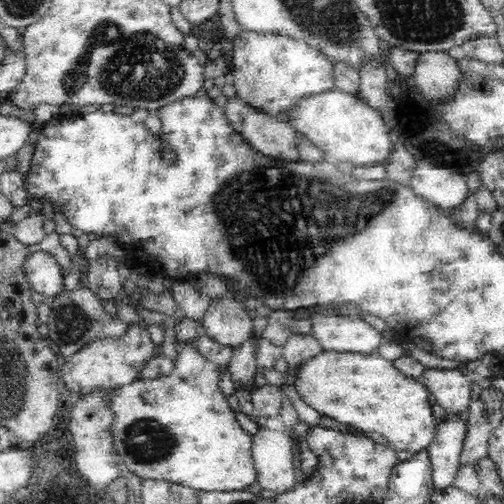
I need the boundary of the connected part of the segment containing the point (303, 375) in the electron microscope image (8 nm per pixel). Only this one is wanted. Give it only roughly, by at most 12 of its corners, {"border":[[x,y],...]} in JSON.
{"border":[[323,351],[300,398],[394,451],[426,451],[438,421],[423,380],[380,355]]}

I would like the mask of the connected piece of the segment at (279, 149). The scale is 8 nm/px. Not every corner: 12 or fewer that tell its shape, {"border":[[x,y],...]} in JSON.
{"border":[[235,95],[226,102],[230,125],[260,154],[301,161],[296,130],[259,114]]}

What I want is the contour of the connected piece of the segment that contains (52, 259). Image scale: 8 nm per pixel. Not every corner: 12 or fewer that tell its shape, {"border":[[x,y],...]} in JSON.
{"border":[[29,253],[24,270],[45,298],[63,291],[64,272],[54,254]]}

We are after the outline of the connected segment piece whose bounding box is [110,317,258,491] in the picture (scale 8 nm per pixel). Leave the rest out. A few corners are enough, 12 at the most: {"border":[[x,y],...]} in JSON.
{"border":[[173,327],[173,369],[110,394],[117,453],[142,479],[257,484],[252,435]]}

